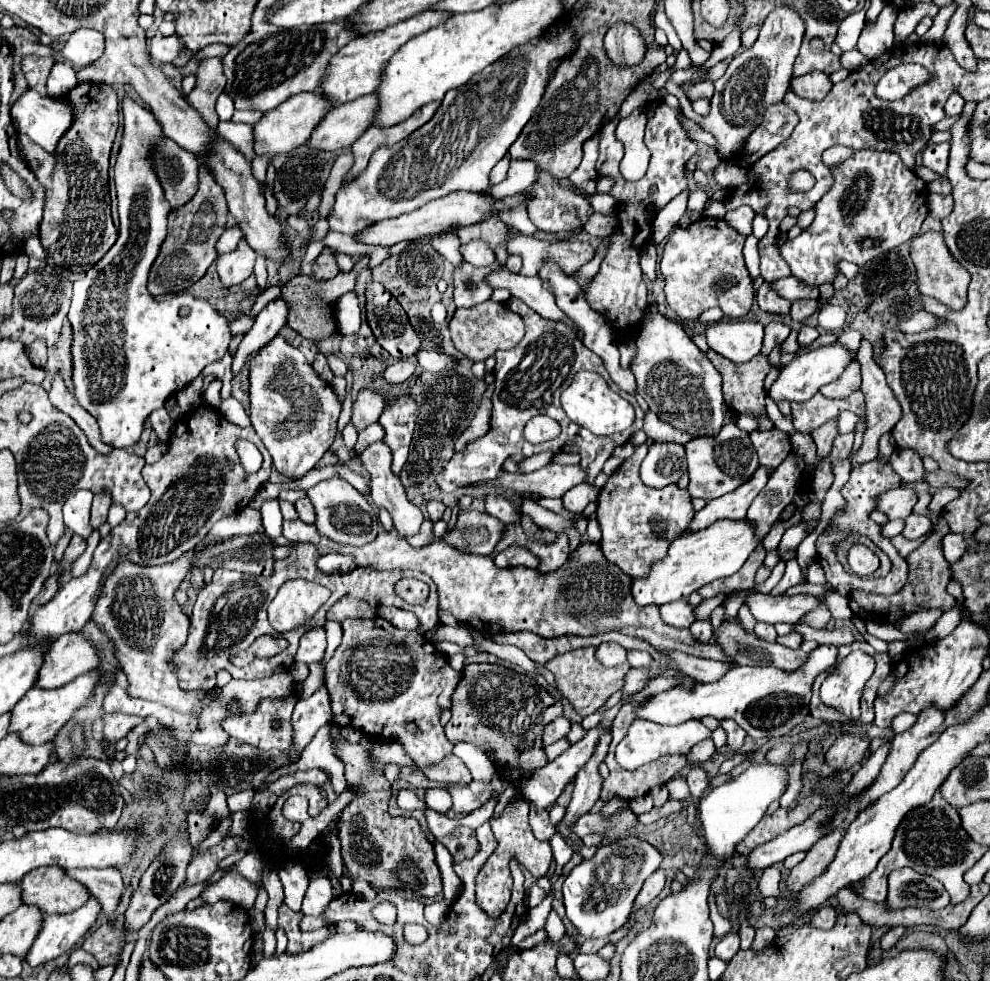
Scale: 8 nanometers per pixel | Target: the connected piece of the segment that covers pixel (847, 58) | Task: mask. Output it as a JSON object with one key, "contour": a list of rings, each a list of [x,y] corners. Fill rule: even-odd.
{"contour":[[[857,49],[843,52],[840,57],[840,61],[842,67],[849,71],[859,69],[869,63],[869,60],[864,55],[859,53]]]}

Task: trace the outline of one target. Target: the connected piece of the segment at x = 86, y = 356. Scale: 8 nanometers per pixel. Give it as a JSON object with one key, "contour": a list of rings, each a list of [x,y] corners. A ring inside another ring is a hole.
{"contour":[[[129,97],[123,99],[121,103],[121,109],[123,109],[123,115],[125,115],[125,131],[123,131],[123,137],[121,137],[121,149],[119,149],[119,155],[117,155],[117,163],[115,163],[115,187],[117,187],[117,201],[119,201],[119,219],[121,219],[121,227],[119,227],[119,237],[115,241],[115,245],[103,255],[103,259],[99,263],[95,263],[83,279],[75,281],[73,283],[73,301],[71,301],[71,311],[69,311],[69,321],[73,325],[73,333],[75,333],[75,339],[73,339],[73,383],[75,383],[75,397],[79,401],[79,405],[83,409],[87,409],[99,423],[101,427],[101,439],[105,441],[105,445],[111,445],[113,449],[127,449],[127,447],[133,447],[139,437],[141,437],[141,431],[143,431],[143,423],[145,419],[149,417],[149,413],[153,409],[159,409],[163,407],[165,399],[177,391],[181,391],[191,379],[195,379],[203,367],[211,365],[211,363],[217,363],[223,359],[227,347],[229,347],[229,341],[231,341],[231,331],[229,331],[229,323],[225,317],[221,317],[207,301],[199,301],[195,299],[191,294],[177,294],[172,297],[170,301],[157,301],[156,298],[149,295],[147,291],[147,277],[149,277],[149,267],[153,265],[157,253],[159,253],[159,247],[167,235],[167,215],[171,211],[171,205],[169,201],[165,201],[165,193],[161,193],[161,183],[157,181],[157,173],[153,171],[153,145],[161,143],[165,139],[163,135],[163,129],[161,125],[157,123],[155,115],[151,113],[151,109],[147,107],[141,107],[137,103],[133,103]],[[181,307],[189,307],[191,313],[183,319],[179,317],[179,309]]]}

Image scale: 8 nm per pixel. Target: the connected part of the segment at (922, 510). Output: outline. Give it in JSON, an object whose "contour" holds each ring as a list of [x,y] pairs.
{"contour":[[[923,481],[923,486],[912,486],[912,484],[901,483],[900,487],[912,488],[916,491],[919,500],[913,508],[913,513],[931,515],[931,522],[935,525],[935,531],[933,531],[933,535],[921,547],[917,547],[913,553],[907,555],[909,579],[907,579],[905,587],[899,593],[895,593],[891,597],[869,595],[869,593],[863,593],[863,591],[851,593],[851,597],[849,597],[851,611],[853,611],[855,617],[865,619],[865,621],[871,619],[875,623],[897,623],[897,621],[901,621],[901,619],[905,619],[911,613],[917,613],[921,609],[941,609],[941,611],[947,611],[947,609],[951,609],[951,607],[957,605],[955,597],[945,591],[951,573],[949,573],[949,563],[945,561],[945,557],[941,553],[941,539],[949,533],[949,527],[947,527],[947,523],[940,516],[940,513],[931,513],[928,509],[932,497],[929,492],[929,485]]]}

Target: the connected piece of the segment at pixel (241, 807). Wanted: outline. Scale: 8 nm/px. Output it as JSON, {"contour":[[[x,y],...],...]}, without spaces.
{"contour":[[[248,789],[228,796],[227,804],[231,813],[248,810],[254,795],[255,791],[253,789]]]}

